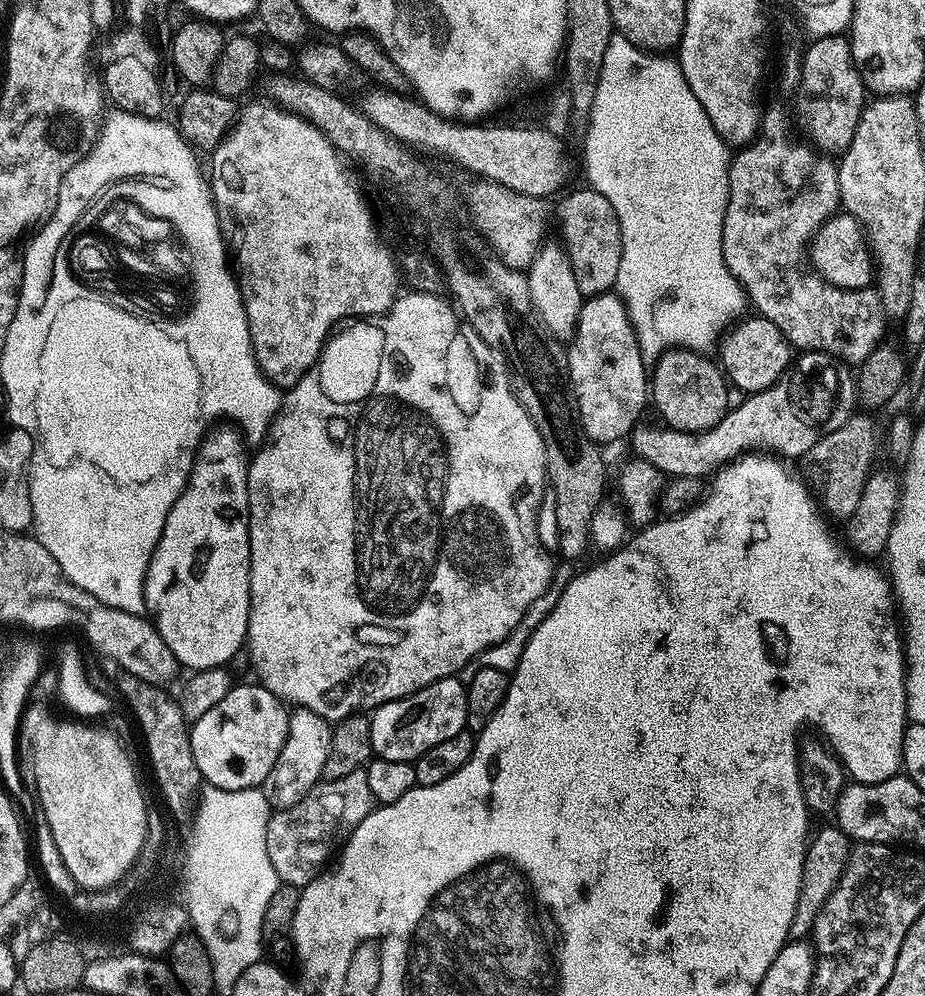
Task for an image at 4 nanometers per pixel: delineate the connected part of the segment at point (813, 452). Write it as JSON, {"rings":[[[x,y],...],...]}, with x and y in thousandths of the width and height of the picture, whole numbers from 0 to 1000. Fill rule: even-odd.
{"rings":[[[918,417],[914,426],[880,444],[880,448],[876,448],[876,452],[871,452],[863,462],[865,474],[869,477],[868,485],[876,491],[885,509],[908,524],[916,524],[923,512],[928,512],[934,486],[944,469],[943,457],[947,454],[947,430],[938,419],[942,417],[930,417],[934,418]]]}

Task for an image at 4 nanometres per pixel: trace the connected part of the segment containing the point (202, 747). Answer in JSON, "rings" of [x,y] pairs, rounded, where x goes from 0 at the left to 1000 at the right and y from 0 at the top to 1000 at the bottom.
{"rings":[[[256,686],[236,705],[236,709],[223,713],[218,721],[214,721],[208,728],[203,737],[205,753],[210,757],[210,765],[214,769],[217,780],[228,790],[240,793],[266,793],[267,791],[281,791],[284,788],[288,777],[296,769],[301,757],[307,748],[307,742],[311,740],[312,712],[292,693],[288,693],[284,687]]]}

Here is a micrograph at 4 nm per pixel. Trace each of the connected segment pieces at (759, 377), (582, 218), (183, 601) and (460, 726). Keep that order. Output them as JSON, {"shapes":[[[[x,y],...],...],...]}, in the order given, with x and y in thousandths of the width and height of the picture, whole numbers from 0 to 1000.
{"shapes":[[[[813,315],[813,318],[811,317],[801,320],[782,338],[776,349],[779,361],[777,364],[781,366],[784,379],[789,383],[792,391],[801,390],[801,395],[804,396],[823,394],[838,386],[858,361],[857,346],[852,344],[845,331],[841,331],[837,323],[832,323],[824,316]]],[[[631,187],[628,193],[615,195],[610,205],[610,218],[605,221],[605,233],[610,236],[608,245],[618,262],[628,298],[661,294],[666,288],[668,263],[672,263],[672,235],[664,207],[659,207],[651,195]]],[[[254,429],[234,430],[221,438],[216,443],[216,449],[212,452],[212,460],[208,464],[208,471],[203,477],[203,486],[197,492],[192,504],[179,516],[179,524],[175,536],[169,545],[166,556],[160,565],[160,571],[156,577],[156,605],[158,607],[159,617],[165,627],[175,637],[179,649],[188,657],[188,661],[203,673],[219,673],[223,671],[243,670],[255,658],[261,658],[268,642],[268,617],[270,616],[270,536],[268,535],[268,468],[269,459],[264,459],[265,439],[261,437]]],[[[483,679],[432,703],[410,708],[400,719],[403,756],[422,765],[449,765],[465,749],[474,749],[474,745],[482,745],[482,741],[503,734],[502,726],[508,723],[506,700],[503,688],[495,684],[493,679]]]]}

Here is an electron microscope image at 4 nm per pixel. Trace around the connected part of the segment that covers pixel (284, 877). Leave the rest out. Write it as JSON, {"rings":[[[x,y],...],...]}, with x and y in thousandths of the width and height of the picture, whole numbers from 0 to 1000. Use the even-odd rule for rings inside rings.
{"rings":[[[390,773],[374,777],[374,781],[350,783],[318,809],[297,812],[288,829],[288,857],[292,857],[292,869],[296,869],[299,885],[328,894],[354,868],[350,866],[355,858],[371,848],[381,834],[402,816],[403,810],[400,785],[396,785],[396,777]]]}

